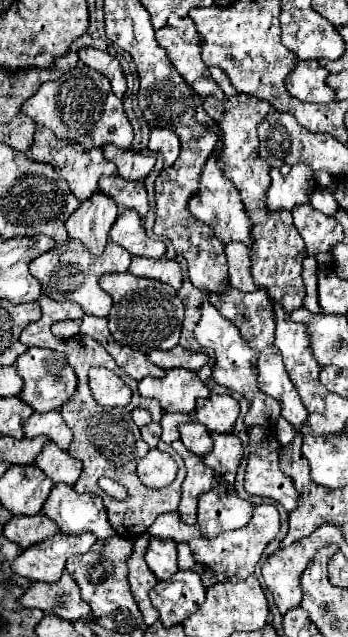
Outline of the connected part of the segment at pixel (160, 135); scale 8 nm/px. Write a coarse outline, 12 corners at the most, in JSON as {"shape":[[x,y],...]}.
{"shape":[[154,127],[148,149],[172,165],[180,153],[174,131]]}

